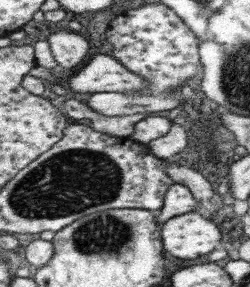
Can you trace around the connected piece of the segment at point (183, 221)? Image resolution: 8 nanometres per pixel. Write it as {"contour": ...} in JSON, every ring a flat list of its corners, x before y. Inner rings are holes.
{"contour":[[199,212,185,213,161,224,164,249,179,260,201,259,220,247,221,227]]}

